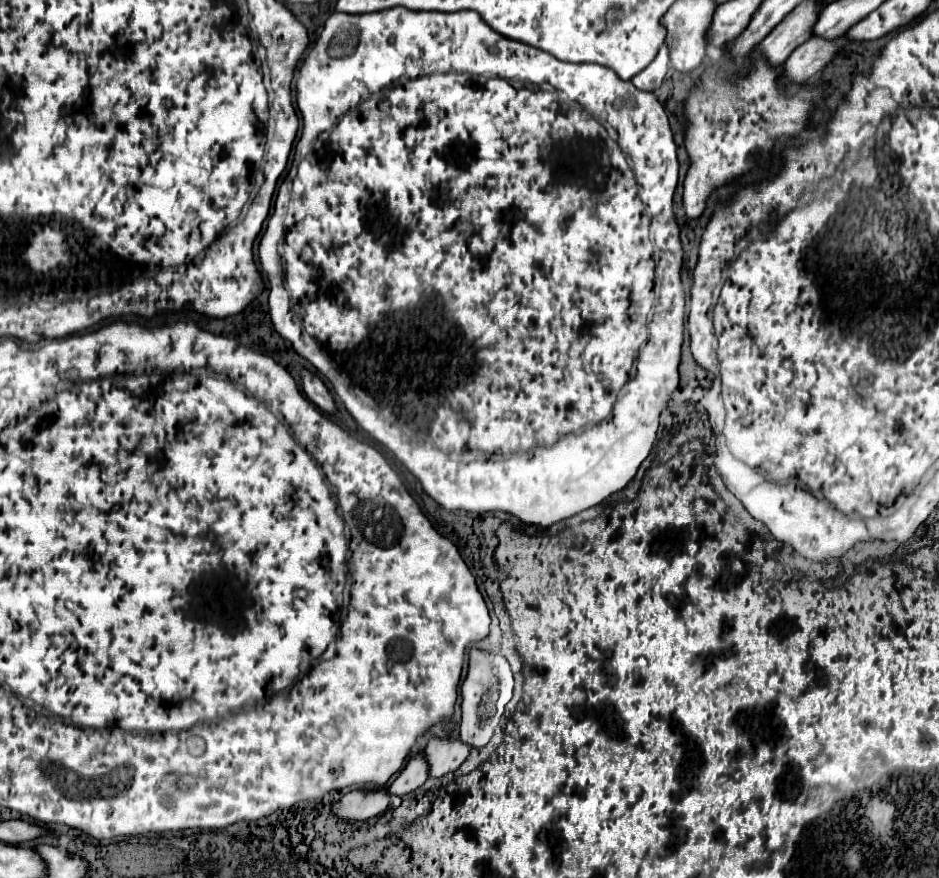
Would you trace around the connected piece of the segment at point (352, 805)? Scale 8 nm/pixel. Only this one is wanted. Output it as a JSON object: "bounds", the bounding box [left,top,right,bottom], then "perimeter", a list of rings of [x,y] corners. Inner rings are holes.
{"bounds":[332,789,402,823],"perimeter":[[[386,789],[380,791],[352,791],[346,793],[338,803],[332,807],[332,815],[346,823],[368,821],[382,815],[388,807],[396,809],[402,799],[388,797]]]}

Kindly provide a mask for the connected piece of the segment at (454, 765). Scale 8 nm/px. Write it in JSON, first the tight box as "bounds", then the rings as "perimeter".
{"bounds":[424,737,470,779],"perimeter":[[[432,737],[424,753],[428,761],[428,777],[438,779],[438,777],[444,777],[446,773],[456,771],[462,765],[462,761],[468,757],[470,747],[462,745],[460,741]]]}

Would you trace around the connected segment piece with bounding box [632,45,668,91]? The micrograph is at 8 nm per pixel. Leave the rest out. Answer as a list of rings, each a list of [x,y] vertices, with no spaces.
[[[662,45],[656,59],[644,71],[632,77],[632,85],[642,91],[656,91],[662,85],[666,71],[668,71],[668,47]]]

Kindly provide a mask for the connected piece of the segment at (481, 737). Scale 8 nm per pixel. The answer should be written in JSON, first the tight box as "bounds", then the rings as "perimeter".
{"bounds":[460,649,512,749],"perimeter":[[[480,649],[470,651],[470,665],[468,665],[468,675],[460,685],[462,691],[462,725],[460,725],[460,741],[470,745],[472,749],[484,747],[494,729],[500,725],[500,717],[504,713],[506,703],[512,697],[512,671],[510,665],[502,655],[486,655]]]}

